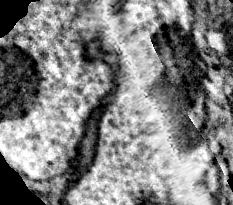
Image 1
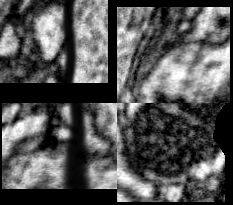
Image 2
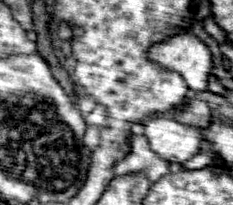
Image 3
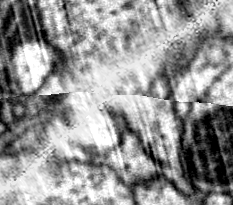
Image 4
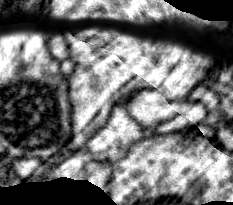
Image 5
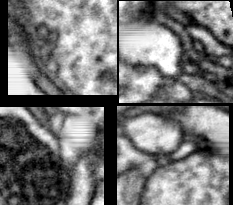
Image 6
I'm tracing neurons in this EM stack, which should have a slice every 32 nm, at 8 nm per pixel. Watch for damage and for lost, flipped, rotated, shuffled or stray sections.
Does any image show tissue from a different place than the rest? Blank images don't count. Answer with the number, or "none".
1

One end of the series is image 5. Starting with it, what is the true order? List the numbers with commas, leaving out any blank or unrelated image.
5, 4, 2, 3, 6

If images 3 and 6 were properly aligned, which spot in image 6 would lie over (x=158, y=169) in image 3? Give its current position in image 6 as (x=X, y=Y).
(x=148, y=165)

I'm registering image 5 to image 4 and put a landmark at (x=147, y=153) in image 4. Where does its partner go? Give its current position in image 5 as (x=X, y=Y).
(x=99, y=125)

